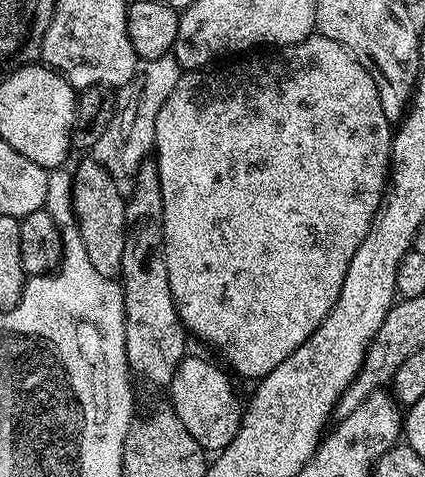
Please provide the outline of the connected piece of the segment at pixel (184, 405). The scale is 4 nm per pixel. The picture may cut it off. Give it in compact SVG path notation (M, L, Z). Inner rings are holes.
M187 356L179 364L173 377L173 383L168 386L167 394L171 401L171 409L183 420L183 428L195 436L195 440L207 452L220 452L225 449L241 427L243 402L237 399L233 391L233 382L213 362L205 358Z

